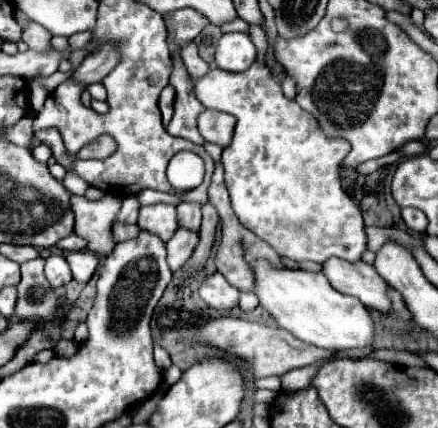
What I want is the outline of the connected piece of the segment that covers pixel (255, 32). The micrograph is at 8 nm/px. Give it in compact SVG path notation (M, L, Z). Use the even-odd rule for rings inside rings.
M250 25L249 35L257 49L257 61L265 65L265 54L268 48L266 33L264 32L261 26Z

